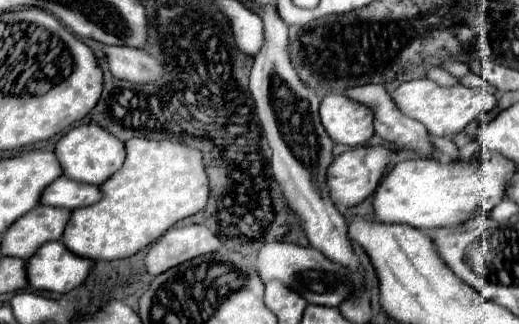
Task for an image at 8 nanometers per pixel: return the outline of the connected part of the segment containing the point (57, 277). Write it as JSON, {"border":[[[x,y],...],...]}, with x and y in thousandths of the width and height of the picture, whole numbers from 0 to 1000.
{"border":[[[98,744],[79,756],[48,818],[52,867],[64,892],[129,904],[164,867],[179,806],[141,787],[118,744]]]}

